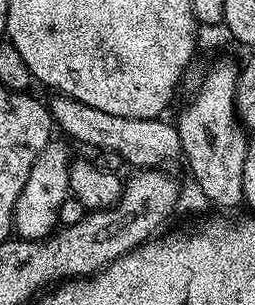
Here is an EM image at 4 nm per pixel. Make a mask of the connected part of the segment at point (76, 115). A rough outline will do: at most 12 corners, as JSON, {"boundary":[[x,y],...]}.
{"boundary":[[71,95],[48,103],[53,126],[134,169],[182,154],[165,118],[112,117]]}

